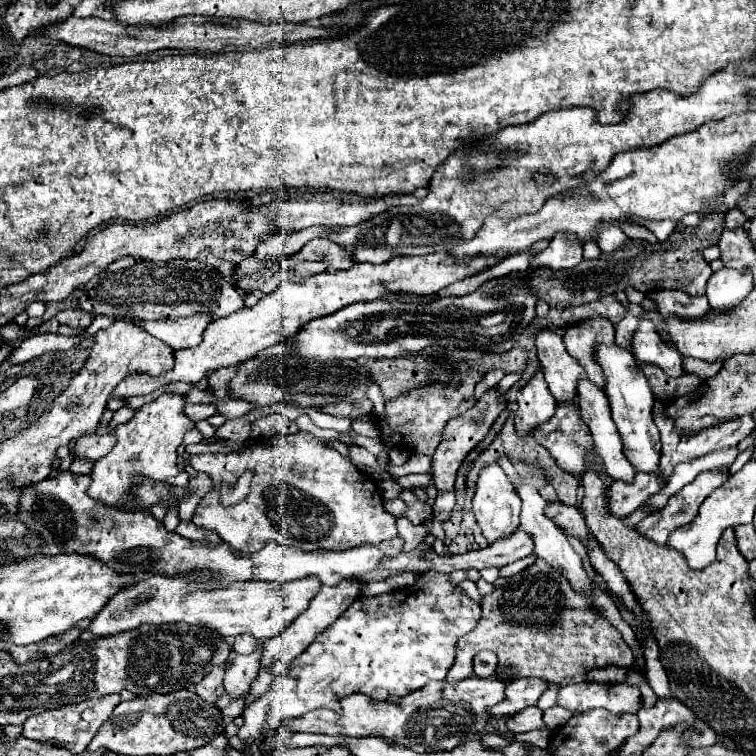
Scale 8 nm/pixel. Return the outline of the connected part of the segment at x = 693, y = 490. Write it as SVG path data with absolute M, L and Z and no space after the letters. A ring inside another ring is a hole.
M712 470L712 472L702 472L698 478L690 484L686 484L678 494L674 494L668 504L662 510L652 512L646 516L638 528L648 536L650 540L656 540L658 544L664 544L670 536L680 526L686 526L696 514L700 504L728 478L726 472Z

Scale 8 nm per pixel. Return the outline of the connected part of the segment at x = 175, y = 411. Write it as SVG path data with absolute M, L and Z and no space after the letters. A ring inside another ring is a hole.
M164 392L150 404L134 410L134 416L128 422L116 426L114 448L104 458L94 462L88 496L108 504L120 504L120 500L128 500L128 480L132 472L140 472L152 480L168 480L176 476L180 472L176 450L184 434L196 426L196 422L184 414L188 404L190 402L184 394ZM132 456L136 456L138 462L130 462Z

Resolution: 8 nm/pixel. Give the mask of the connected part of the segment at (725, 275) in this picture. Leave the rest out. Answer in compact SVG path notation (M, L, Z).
M718 270L706 284L706 298L716 312L730 312L752 292L752 276L748 272Z

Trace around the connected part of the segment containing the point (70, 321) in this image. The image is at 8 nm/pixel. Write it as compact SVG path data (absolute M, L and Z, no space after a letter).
M76 308L76 310L64 310L62 312L62 324L70 326L70 328L78 328L78 330L86 330L90 324L94 322L94 316L88 314L86 310L82 308Z

